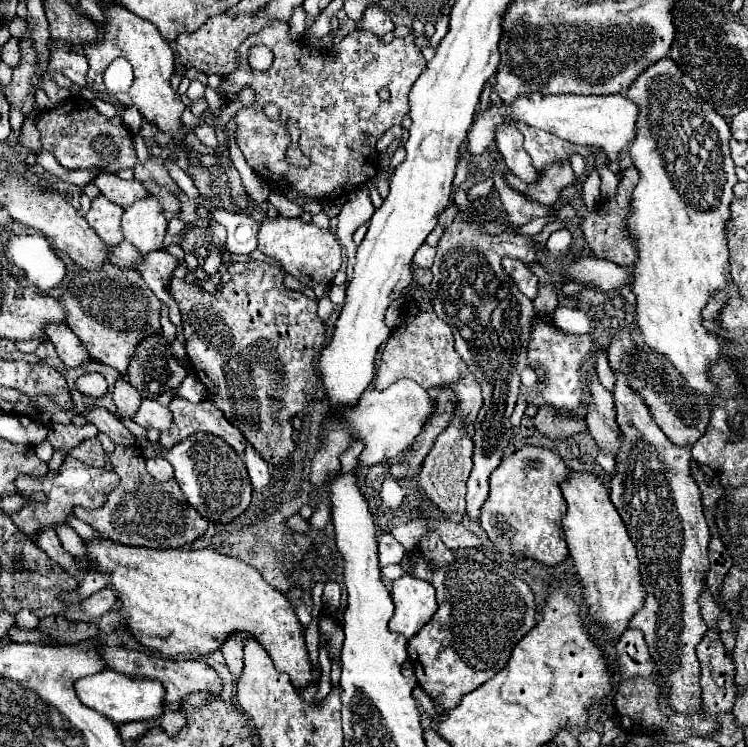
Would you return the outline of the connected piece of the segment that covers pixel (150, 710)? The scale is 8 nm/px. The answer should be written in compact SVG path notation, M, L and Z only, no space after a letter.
M101 670L97 676L83 676L75 684L77 698L109 718L115 724L125 724L133 720L149 720L149 718L159 718L163 714L163 686L157 680L149 678L133 678L125 674L117 674L113 670Z

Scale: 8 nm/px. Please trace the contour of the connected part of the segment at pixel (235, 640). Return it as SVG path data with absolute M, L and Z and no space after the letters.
M229 634L227 642L221 646L225 662L231 670L231 674L237 678L243 670L243 636L241 634Z

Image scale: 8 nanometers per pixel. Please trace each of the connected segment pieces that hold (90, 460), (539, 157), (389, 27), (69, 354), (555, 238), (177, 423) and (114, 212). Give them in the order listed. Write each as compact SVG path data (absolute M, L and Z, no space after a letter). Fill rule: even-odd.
M97 438L83 440L79 446L71 450L55 450L53 458L49 460L49 468L59 468L65 456L73 456L89 466L105 466L111 464L113 472L119 476L119 484L113 488L113 492L107 494L107 502L97 510L85 510L85 508L73 508L73 514L93 526L103 538L129 544L129 546L145 546L145 548L181 548L187 542L195 542L203 532L207 530L207 520L197 514L185 502L185 496L181 494L181 488L177 486L175 478L167 482L155 480L147 468L145 458L141 454L141 448L135 446L115 446L111 454L107 454Z
M517 122L519 132L525 136L525 152L531 156L533 160L533 168L537 172L547 170L553 164L563 164L569 162L569 158L573 154L581 154L585 160L593 162L595 154L589 146L573 146L573 142L565 142L553 134L541 132L533 126L525 126L525 122Z
M377 4L369 6L369 8L365 10L363 20L357 22L357 30L369 32L369 34L373 34L373 36L377 36L377 38L385 36L387 32L393 32L393 28L395 28L395 26L393 26L391 18L389 18L387 12L385 12L383 8L379 8Z
M49 322L49 326L45 328L45 334L43 338L51 340L57 354L61 356L61 360L73 368L73 366L79 366L81 362L89 360L89 354L87 354L87 348L85 344L73 334L73 330L69 330L67 324L63 322Z
M557 230L547 240L547 254L553 260L561 260L567 254L569 246L571 246L571 234L569 234L569 230Z
M173 398L169 402L169 410L173 414L173 426L163 430L159 436L159 444L165 448L175 446L183 438L193 432L209 432L221 436L229 446L235 448L237 454L243 454L247 442L241 430L237 430L211 401L193 404L183 398Z
M97 196L91 202L91 208L85 214L85 220L99 234L99 238L105 244L113 246L113 244L117 244L117 242L123 240L121 214L123 214L123 208L121 206L109 202L105 196Z

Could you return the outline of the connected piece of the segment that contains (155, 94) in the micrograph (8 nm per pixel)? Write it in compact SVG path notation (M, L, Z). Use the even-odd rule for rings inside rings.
M109 4L109 6L103 6L103 8L107 12L107 22L103 24L103 28L105 28L103 42L85 44L85 50L83 50L85 56L89 58L87 86L101 92L101 94L107 94L109 98L119 100L125 106L129 106L129 104L137 106L147 122L155 124L161 132L171 134L173 136L171 144L169 144L169 150L171 150L169 158L171 160L177 162L181 156L187 156L189 164L199 164L199 160L185 146L185 126L179 120L181 114L187 110L187 106L181 102L179 92L175 92L171 88L171 76L175 72L175 54L173 54L173 50L169 48L169 44L163 40L163 36L159 34L159 30L151 22L141 20L139 16L131 14L129 10L125 10L119 4ZM117 56L123 56L123 58L127 58L131 62L131 66L135 70L135 80L133 80L133 86L127 92L109 94L105 84L103 84L103 72Z

